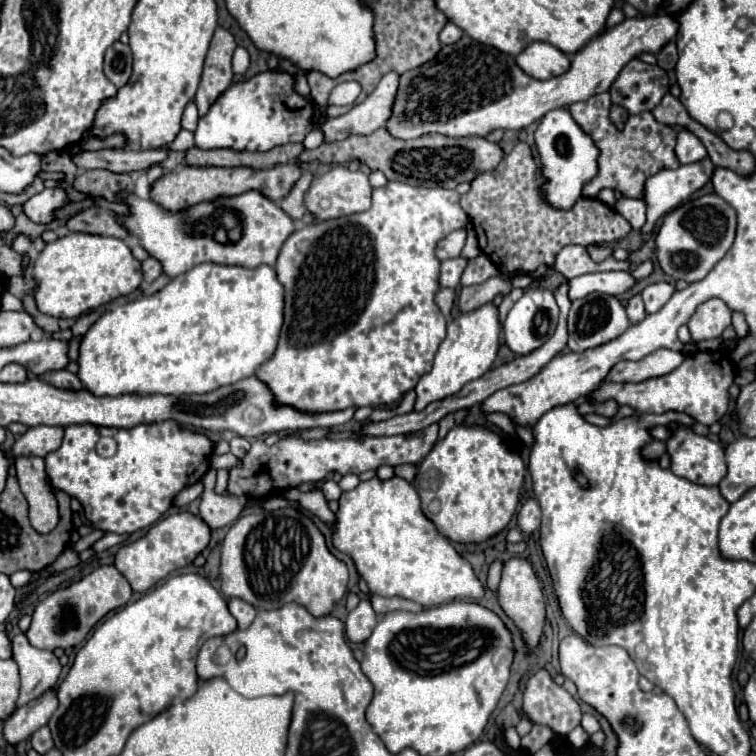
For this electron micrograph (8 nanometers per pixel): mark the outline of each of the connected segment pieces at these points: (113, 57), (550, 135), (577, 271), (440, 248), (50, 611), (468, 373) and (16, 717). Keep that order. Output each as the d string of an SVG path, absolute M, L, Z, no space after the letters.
M115 42L107 54L105 54L105 76L117 86L125 86L131 78L131 50L127 48L127 44Z
M557 108L547 112L537 130L535 130L535 144L541 156L541 172L549 180L543 186L543 194L547 202L555 208L567 210L571 208L577 198L581 196L581 188L587 180L591 180L597 174L597 156L599 150L593 144L593 140L577 126L573 116L567 108Z
M565 246L555 260L553 266L559 274L563 274L567 280L587 274L587 272L603 272L603 270L629 270L629 260L615 260L613 256L605 258L603 262L593 262L585 246Z
M455 230L451 232L447 238L443 238L437 244L437 258L439 260L447 260L447 258L457 258L465 246L465 230Z
M111 564L99 566L87 576L83 576L79 582L61 588L53 594L49 594L45 600L41 600L31 616L31 626L25 632L27 640L35 648L43 650L55 650L55 648L71 648L81 644L91 628L109 612L123 604L127 604L131 598L131 586L125 580L125 576Z
M487 302L471 312L459 314L449 326L447 326L447 338L441 342L433 370L425 376L421 376L415 392L417 402L415 410L423 410L427 404L435 400L443 400L447 396L457 394L467 382L481 378L493 364L497 350L499 350L499 338L501 338L501 322L499 322L499 310L493 302Z
M55 690L43 692L39 698L27 702L27 706L15 710L11 718L5 720L5 740L9 744L17 744L25 738L29 738L37 728L45 726L51 718L51 714L57 710L59 700Z

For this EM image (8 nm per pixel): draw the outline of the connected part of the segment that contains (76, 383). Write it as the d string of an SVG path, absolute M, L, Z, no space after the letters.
M69 370L51 372L51 374L49 374L49 382L51 382L53 386L65 388L65 390L81 390L81 388L83 388L81 380L79 380L73 372L69 372Z

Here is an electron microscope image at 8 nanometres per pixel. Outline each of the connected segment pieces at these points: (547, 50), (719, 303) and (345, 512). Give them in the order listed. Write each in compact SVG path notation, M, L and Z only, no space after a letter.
M531 42L515 56L515 62L525 74L537 80L549 80L569 70L569 58L547 42Z
M717 298L703 302L687 322L693 342L719 338L729 324L731 324L731 310L723 300Z
M395 476L391 480L371 478L361 482L355 490L343 492L339 498L337 524L333 534L333 546L349 554L361 574L367 580L369 590L379 596L399 596L409 598L423 608L433 608L447 604L455 598L483 598L485 586L475 576L471 564L451 546L451 542L437 532L435 524L423 514L417 490L403 478Z

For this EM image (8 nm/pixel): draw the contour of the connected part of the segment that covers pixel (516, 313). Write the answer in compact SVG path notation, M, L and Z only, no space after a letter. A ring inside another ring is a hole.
M531 286L509 310L509 314L503 322L503 338L505 338L507 346L511 348L511 352L515 352L519 356L529 354L551 338L551 334L555 332L555 326L557 326L557 318L559 318L559 306L553 298L553 292L539 288L539 286ZM537 292L543 292L543 298Z

